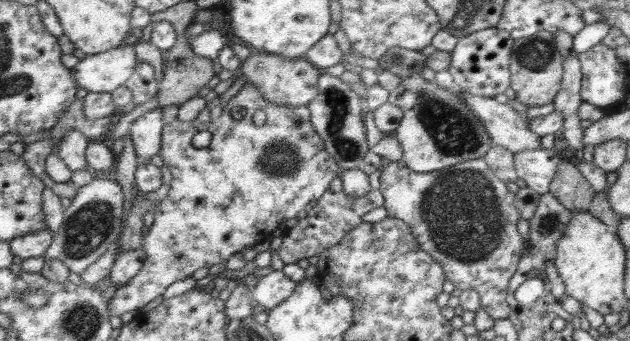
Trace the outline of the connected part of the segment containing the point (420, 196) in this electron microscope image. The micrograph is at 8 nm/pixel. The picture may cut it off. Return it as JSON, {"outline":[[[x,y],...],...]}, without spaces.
{"outline":[[[483,158],[463,161],[431,173],[417,173],[401,159],[382,168],[379,181],[379,191],[388,217],[395,217],[409,225],[421,249],[443,266],[445,279],[451,281],[457,289],[477,291],[482,310],[495,320],[508,319],[511,312],[506,301],[508,285],[521,261],[524,244],[517,230],[520,215],[514,204],[514,193],[507,190],[506,182],[491,171]]]}

